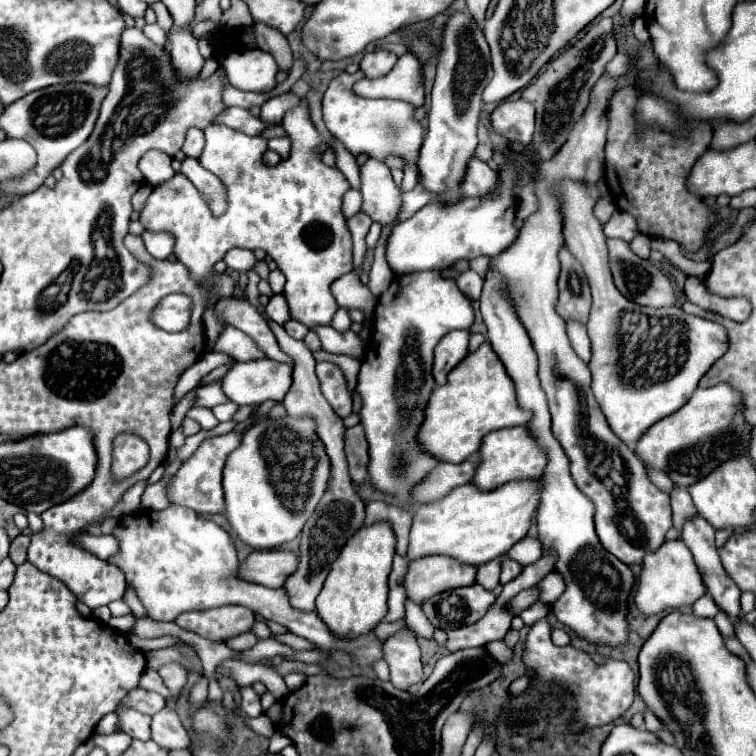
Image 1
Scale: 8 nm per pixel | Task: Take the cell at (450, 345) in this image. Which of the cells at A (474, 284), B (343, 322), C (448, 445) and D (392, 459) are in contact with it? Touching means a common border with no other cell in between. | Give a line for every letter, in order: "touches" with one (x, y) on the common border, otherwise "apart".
A: apart
B: apart
C: touches (452, 370)
D: touches (435, 347)

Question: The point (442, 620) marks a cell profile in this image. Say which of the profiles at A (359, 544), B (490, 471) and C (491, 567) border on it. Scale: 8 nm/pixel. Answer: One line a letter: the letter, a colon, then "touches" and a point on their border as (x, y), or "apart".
A: apart
B: apart
C: touches (483, 586)

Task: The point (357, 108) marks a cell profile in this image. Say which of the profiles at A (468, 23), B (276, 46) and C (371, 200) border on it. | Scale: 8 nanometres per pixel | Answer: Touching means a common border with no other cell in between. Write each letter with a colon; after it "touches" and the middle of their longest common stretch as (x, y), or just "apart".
A: touches (419, 149)
B: apart
C: touches (377, 159)

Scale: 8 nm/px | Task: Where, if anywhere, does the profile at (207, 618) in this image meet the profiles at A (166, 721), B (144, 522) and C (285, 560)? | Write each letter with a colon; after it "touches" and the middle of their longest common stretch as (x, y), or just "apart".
A: apart
B: touches (217, 607)
C: apart

